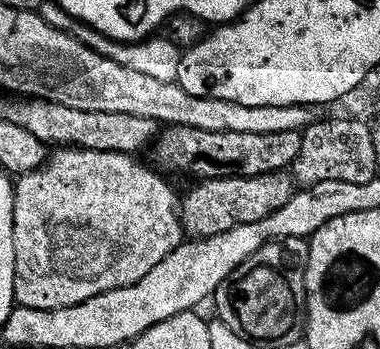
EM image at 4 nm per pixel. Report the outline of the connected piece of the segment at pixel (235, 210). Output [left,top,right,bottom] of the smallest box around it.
[180,171,296,237]

